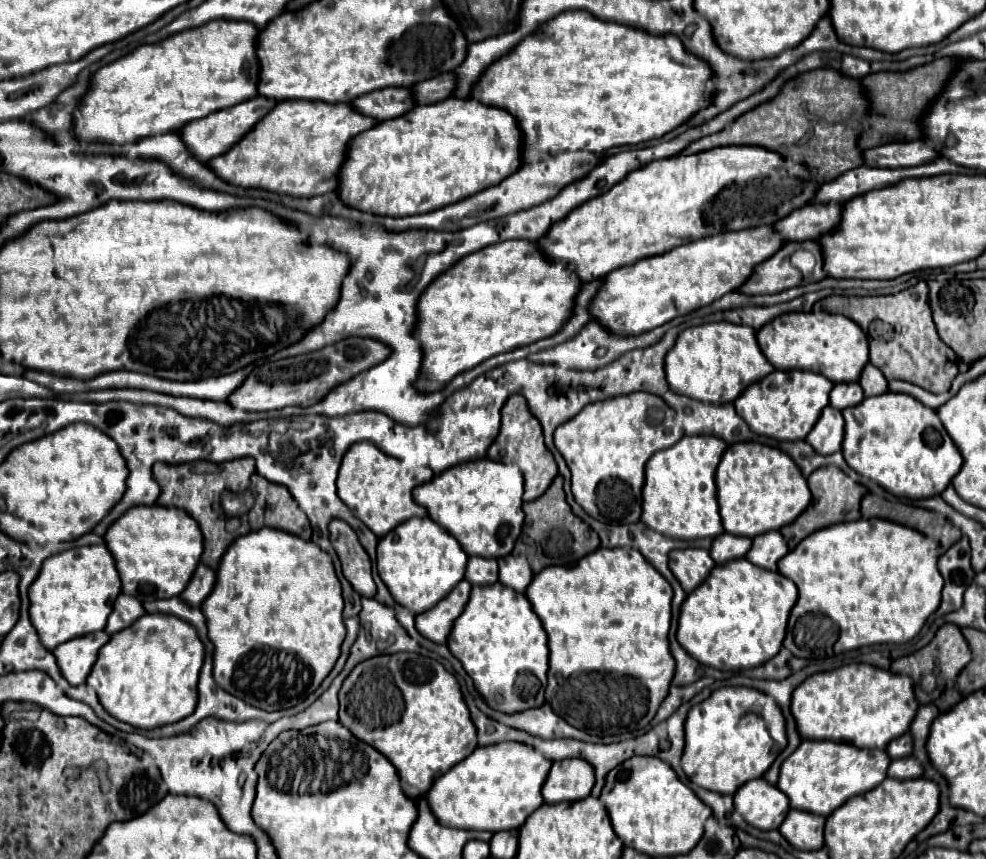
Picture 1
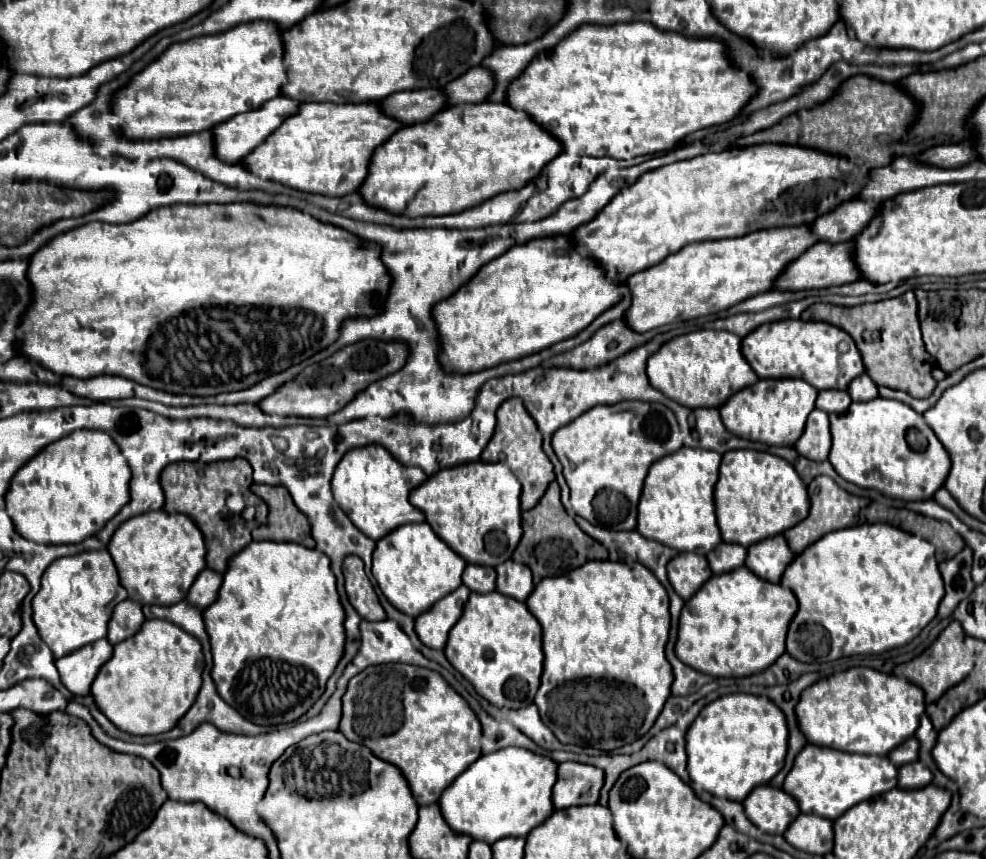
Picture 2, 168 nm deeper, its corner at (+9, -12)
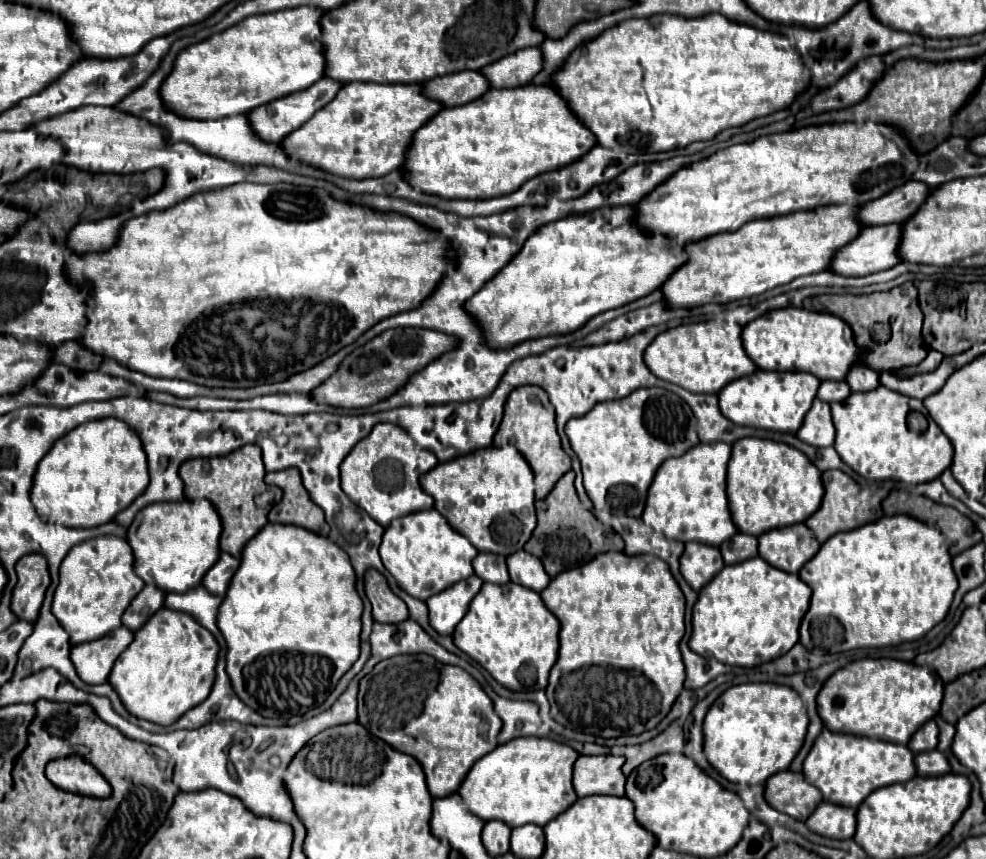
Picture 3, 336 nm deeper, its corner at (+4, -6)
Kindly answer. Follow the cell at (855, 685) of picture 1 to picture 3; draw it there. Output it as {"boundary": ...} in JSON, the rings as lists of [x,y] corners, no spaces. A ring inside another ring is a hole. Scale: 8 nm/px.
{"boundary":[[[861,659],[839,669],[817,695],[817,713],[825,729],[907,745],[909,737],[939,713],[943,681],[927,667],[895,659]]]}

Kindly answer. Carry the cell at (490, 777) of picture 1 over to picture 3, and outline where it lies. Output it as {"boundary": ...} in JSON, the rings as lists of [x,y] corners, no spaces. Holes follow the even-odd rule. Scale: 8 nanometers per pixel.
{"boundary":[[[513,739],[483,755],[471,767],[457,793],[461,795],[469,813],[483,821],[501,821],[509,827],[527,823],[543,827],[577,801],[571,783],[573,761],[577,757],[579,753],[569,745],[551,739]]]}

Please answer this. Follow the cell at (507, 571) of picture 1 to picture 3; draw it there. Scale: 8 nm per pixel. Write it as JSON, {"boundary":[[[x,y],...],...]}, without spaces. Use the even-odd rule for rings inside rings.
{"boundary":[[[517,551],[507,557],[507,569],[513,583],[523,585],[541,593],[549,585],[549,577],[541,565],[541,561],[525,551]]]}

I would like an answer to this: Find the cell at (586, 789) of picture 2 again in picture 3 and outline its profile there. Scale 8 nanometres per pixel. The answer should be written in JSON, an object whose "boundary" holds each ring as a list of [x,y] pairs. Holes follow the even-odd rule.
{"boundary":[[[581,755],[573,765],[573,787],[577,797],[587,795],[625,795],[625,775],[621,773],[623,757]]]}

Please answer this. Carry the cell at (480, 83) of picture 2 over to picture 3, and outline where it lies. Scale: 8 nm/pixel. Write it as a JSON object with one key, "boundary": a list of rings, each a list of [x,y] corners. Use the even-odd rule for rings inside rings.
{"boundary":[[[529,47],[511,53],[509,57],[495,61],[493,65],[485,65],[481,73],[491,89],[509,89],[509,87],[527,85],[541,71],[541,67],[543,65],[541,65],[539,47]]]}

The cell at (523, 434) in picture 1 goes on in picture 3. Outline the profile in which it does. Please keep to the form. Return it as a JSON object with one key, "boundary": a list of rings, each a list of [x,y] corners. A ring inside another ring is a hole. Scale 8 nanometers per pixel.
{"boundary":[[[535,385],[517,387],[511,391],[505,403],[505,415],[499,425],[499,431],[493,437],[493,445],[501,447],[503,443],[511,443],[517,451],[527,459],[529,467],[535,475],[535,499],[545,499],[547,493],[553,489],[555,481],[571,469],[571,459],[563,453],[561,441],[555,429],[555,413],[553,405],[549,403],[545,391]]]}

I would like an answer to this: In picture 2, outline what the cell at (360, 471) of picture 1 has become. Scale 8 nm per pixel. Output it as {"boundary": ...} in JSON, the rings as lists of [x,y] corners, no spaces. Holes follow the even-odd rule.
{"boundary":[[[378,443],[350,449],[342,457],[332,477],[332,493],[352,523],[374,541],[400,525],[424,521],[424,513],[408,501],[410,481],[406,477],[406,467]]]}

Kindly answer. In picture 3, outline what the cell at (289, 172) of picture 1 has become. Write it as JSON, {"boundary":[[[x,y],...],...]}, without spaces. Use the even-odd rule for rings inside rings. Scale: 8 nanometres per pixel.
{"boundary":[[[353,83],[345,85],[333,101],[329,101],[323,109],[319,109],[309,121],[305,121],[299,129],[289,133],[279,145],[287,157],[311,165],[315,169],[323,169],[337,177],[349,179],[369,179],[369,177],[383,177],[397,169],[403,163],[405,147],[409,145],[413,133],[427,123],[441,105],[423,97],[421,85],[365,85]]]}

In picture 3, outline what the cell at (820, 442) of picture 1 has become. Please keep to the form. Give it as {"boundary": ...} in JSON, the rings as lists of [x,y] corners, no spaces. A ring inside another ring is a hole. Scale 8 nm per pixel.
{"boundary":[[[817,399],[813,401],[813,409],[805,415],[805,421],[801,429],[797,431],[797,437],[813,447],[831,447],[835,441],[835,427],[831,421],[831,409],[829,403]]]}

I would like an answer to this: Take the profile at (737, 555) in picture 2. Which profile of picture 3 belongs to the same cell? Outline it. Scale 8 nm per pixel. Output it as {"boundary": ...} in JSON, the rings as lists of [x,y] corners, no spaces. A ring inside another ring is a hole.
{"boundary":[[[735,533],[727,543],[723,543],[721,547],[721,555],[723,561],[727,565],[731,563],[741,563],[745,559],[751,559],[757,555],[757,537],[753,535],[743,535],[743,533]]]}

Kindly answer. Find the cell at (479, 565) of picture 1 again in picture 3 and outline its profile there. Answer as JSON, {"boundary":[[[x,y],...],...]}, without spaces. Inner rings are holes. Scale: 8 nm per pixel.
{"boundary":[[[479,553],[473,559],[473,569],[475,569],[475,575],[481,577],[483,581],[489,581],[489,583],[495,583],[495,585],[509,583],[505,557],[501,557],[501,555],[495,555],[495,553]]]}

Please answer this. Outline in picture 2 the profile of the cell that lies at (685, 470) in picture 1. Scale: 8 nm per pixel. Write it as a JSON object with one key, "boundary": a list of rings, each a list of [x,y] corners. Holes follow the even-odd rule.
{"boundary":[[[682,447],[652,463],[638,505],[636,531],[676,551],[694,551],[700,555],[712,551],[712,547],[722,541],[714,511],[714,485],[718,481],[720,461],[722,457],[716,451]],[[682,543],[688,543],[688,549],[682,549]]]}

